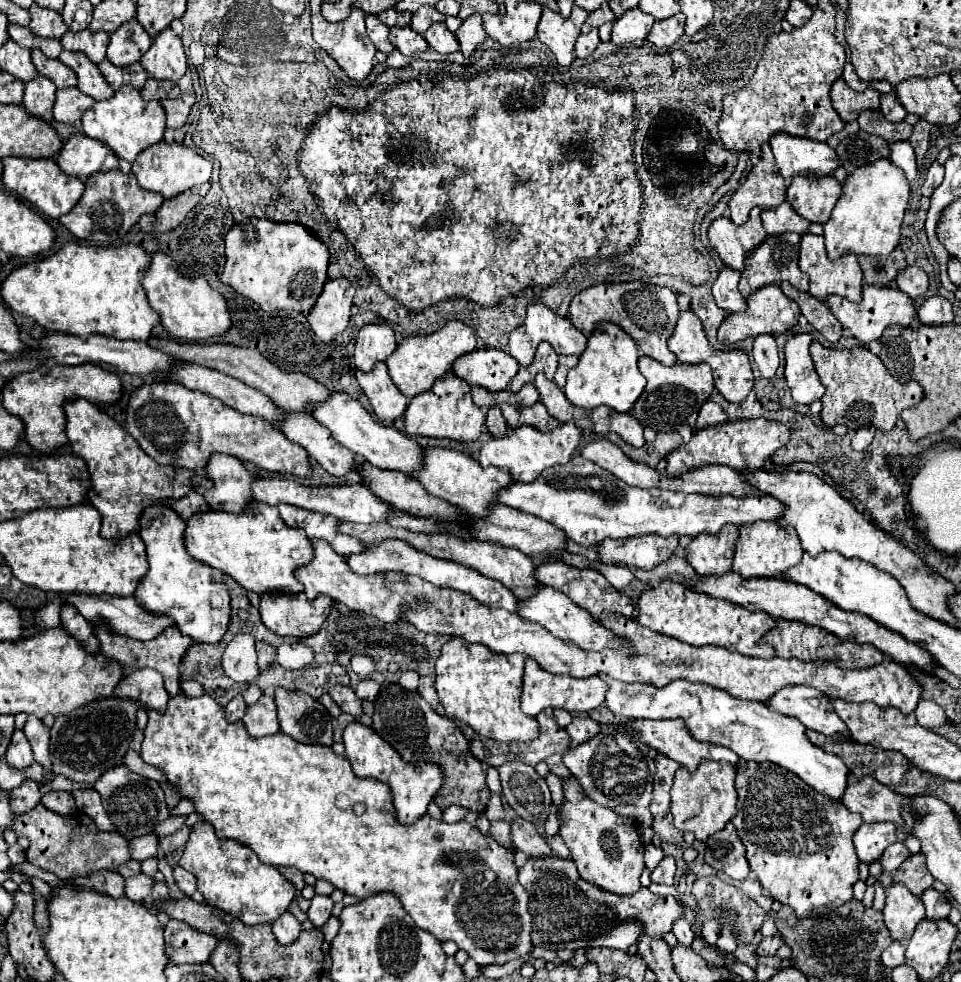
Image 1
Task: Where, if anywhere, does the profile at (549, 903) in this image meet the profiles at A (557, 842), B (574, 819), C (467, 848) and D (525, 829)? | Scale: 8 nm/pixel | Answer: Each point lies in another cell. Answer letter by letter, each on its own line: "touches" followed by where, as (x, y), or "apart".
A: touches (562, 858)
B: touches (600, 887)
C: touches (527, 907)
D: touches (541, 857)

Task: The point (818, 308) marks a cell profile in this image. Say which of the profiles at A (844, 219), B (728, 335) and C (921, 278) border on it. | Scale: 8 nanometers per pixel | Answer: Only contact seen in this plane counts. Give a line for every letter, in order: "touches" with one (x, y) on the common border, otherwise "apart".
A: apart
B: touches (791, 299)
C: apart

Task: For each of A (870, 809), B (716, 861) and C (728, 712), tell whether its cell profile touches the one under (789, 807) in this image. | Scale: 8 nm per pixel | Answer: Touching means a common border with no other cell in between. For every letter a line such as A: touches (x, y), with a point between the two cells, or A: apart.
A: touches (868, 822)
B: touches (742, 843)
C: touches (794, 775)

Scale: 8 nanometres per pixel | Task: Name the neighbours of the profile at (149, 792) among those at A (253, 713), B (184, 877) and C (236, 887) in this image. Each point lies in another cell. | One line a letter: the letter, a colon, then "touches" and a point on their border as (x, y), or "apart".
A: apart
B: apart
C: apart

